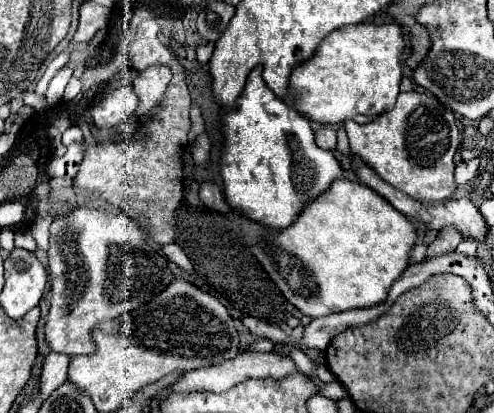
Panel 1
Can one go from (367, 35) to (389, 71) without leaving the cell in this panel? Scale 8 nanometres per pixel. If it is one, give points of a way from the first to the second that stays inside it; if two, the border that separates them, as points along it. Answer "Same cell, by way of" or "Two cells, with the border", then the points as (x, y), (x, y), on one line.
Same cell, by way of (373, 48), (391, 61)

